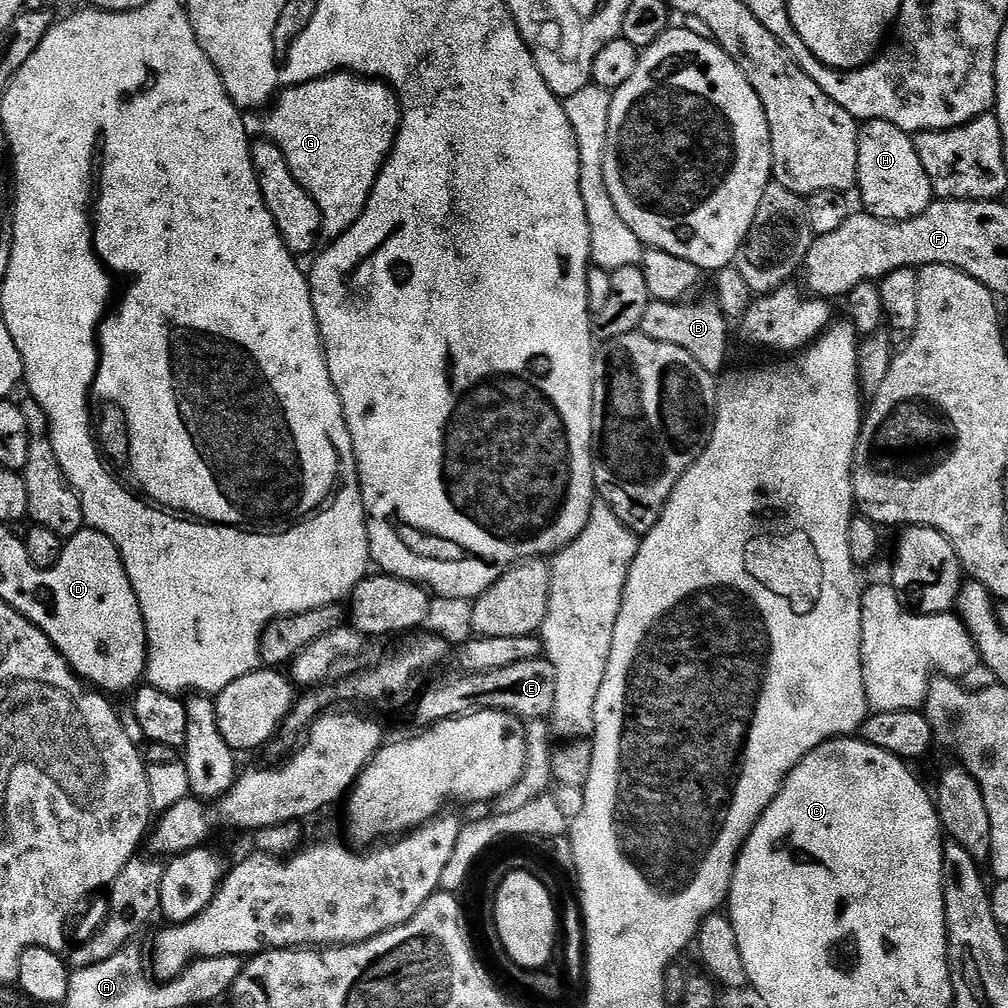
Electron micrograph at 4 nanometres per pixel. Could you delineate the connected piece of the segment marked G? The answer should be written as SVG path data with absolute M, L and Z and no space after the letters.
M331 72L317 80L285 88L273 99L267 111L253 115L256 117L250 120L250 128L253 133L260 132L256 134L263 134L275 143L285 155L294 178L321 212L319 239L331 242L348 232L366 210L374 182L396 144L401 115L400 98L392 91L391 84L355 72Z

